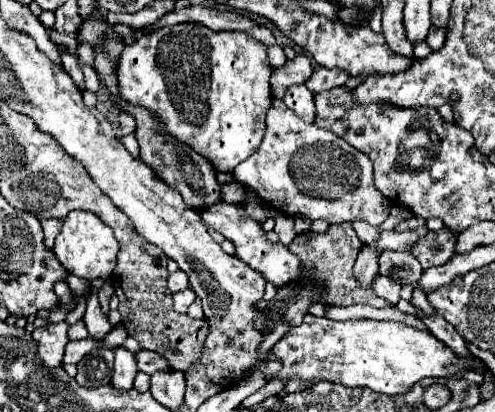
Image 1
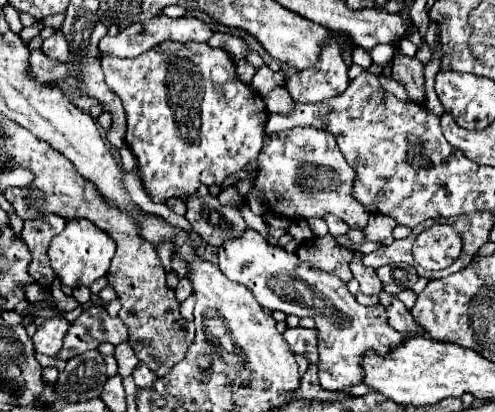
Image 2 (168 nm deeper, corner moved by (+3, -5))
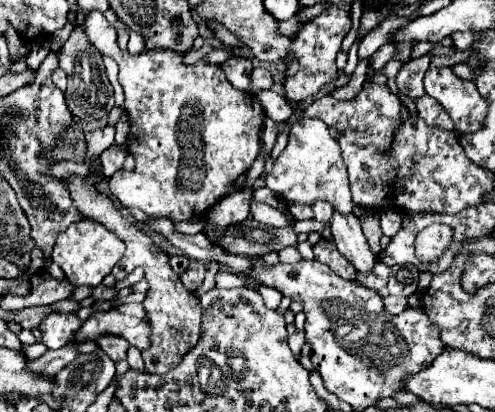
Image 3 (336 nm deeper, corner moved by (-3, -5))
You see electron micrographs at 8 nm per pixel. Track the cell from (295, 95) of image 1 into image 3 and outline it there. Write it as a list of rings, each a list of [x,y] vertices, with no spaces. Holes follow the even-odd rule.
[[[232,56],[222,64],[228,82],[238,90],[248,90],[250,72],[252,72],[252,68],[248,68],[248,66],[252,66],[252,62],[246,58],[238,58],[238,56]]]

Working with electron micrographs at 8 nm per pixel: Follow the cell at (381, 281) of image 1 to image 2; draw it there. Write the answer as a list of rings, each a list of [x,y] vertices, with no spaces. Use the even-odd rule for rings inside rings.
[[[356,252],[354,260],[350,264],[354,278],[360,282],[360,292],[364,292],[368,296],[378,296],[382,292],[382,282],[378,280],[378,276],[376,276],[376,272],[372,268],[362,266],[360,258],[362,258],[362,252]]]

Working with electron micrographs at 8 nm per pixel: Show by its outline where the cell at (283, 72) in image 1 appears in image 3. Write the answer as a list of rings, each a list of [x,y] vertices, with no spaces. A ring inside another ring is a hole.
[[[256,68],[252,72],[252,76],[250,76],[250,90],[252,90],[252,94],[256,94],[260,90],[270,90],[272,84],[274,84],[274,80],[272,80],[270,72],[264,70],[264,68]]]

